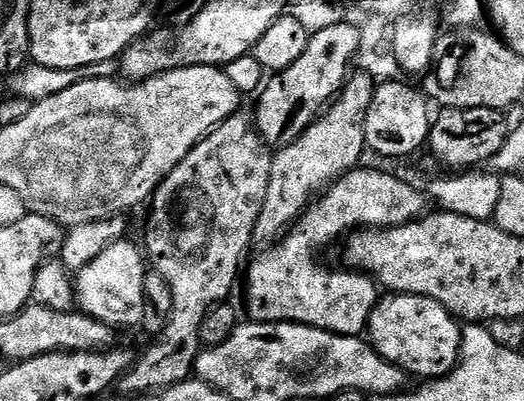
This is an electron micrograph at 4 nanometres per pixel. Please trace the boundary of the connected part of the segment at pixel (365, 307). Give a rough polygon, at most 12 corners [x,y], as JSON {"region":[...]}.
{"region":[[345,173],[245,271],[253,323],[362,336],[380,288],[315,258],[400,227],[425,195]]}

